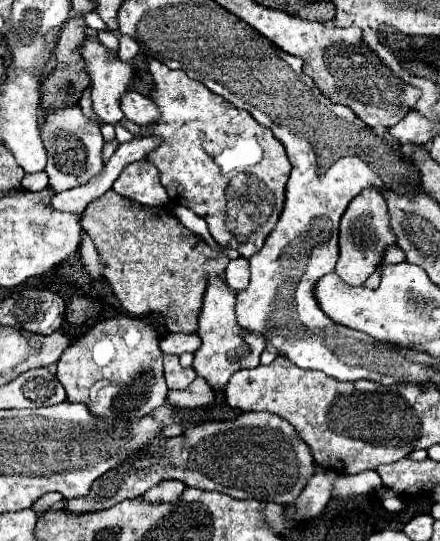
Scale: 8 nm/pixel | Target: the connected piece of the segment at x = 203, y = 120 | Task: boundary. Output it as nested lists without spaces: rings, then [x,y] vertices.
[[[159,60],[149,62],[153,76],[151,98],[161,112],[161,118],[155,124],[149,124],[141,130],[143,136],[157,136],[161,144],[153,148],[145,160],[159,170],[159,178],[167,194],[175,204],[187,206],[197,216],[201,216],[211,236],[225,248],[237,250],[243,258],[251,258],[261,250],[265,238],[275,228],[283,202],[285,202],[285,184],[291,172],[291,164],[285,152],[285,146],[273,136],[271,128],[265,128],[249,116],[249,112],[233,108],[221,96],[215,96],[205,88],[205,84],[191,80],[181,70],[169,70]]]

